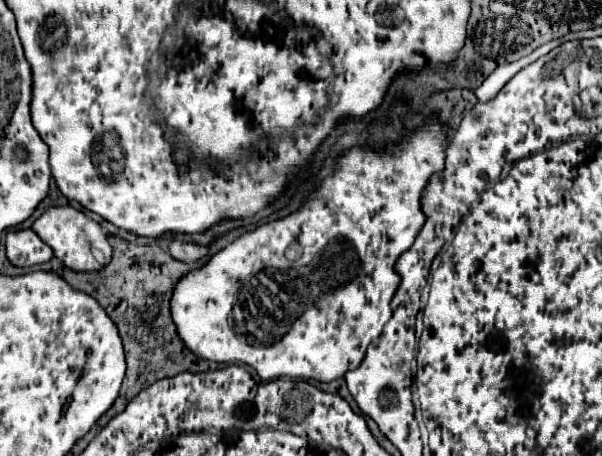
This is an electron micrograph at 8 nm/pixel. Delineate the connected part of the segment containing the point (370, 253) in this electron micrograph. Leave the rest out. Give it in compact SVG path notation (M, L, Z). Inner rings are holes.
M431 119L427 127L411 133L409 139L403 141L401 147L395 149L395 153L379 155L379 153L373 153L367 147L351 149L349 153L345 153L339 159L335 173L329 175L327 179L319 181L319 187L311 195L311 201L307 201L299 211L291 213L291 217L267 223L261 229L251 231L251 233L235 239L231 243L231 247L227 247L219 255L213 255L209 265L185 275L175 287L173 309L171 309L173 321L177 325L177 333L183 339L183 343L201 359L209 359L209 361L217 361L217 363L247 363L257 371L261 381L273 381L273 379L279 379L279 377L293 377L293 379L315 379L315 381L321 381L321 383L329 383L329 381L341 379L349 369L355 369L363 361L367 345L381 335L385 323L391 319L391 305L389 303L391 303L391 299L393 299L393 295L395 295L395 291L401 283L401 277L393 271L393 265L395 265L397 257L413 245L421 225L425 223L425 215L421 213L421 203L419 203L421 191L425 189L429 177L435 171L441 171L441 167L443 167L445 147L447 147L445 133L447 133L445 127L441 127L437 123L437 119ZM289 247L299 247L297 251L301 251L301 255L297 259L289 259L287 253L285 253Z

